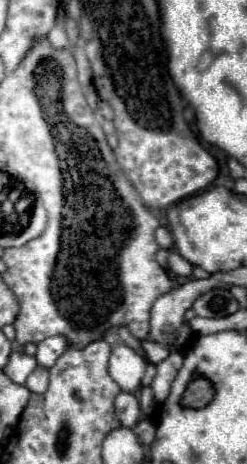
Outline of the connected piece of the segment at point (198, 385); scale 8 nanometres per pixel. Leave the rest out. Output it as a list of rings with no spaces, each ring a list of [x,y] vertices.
[[[193,376],[185,394],[181,396],[181,406],[183,408],[203,408],[207,406],[215,396],[215,388],[211,380],[203,376]]]

